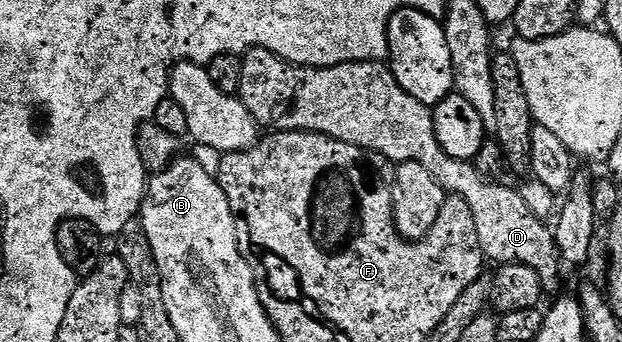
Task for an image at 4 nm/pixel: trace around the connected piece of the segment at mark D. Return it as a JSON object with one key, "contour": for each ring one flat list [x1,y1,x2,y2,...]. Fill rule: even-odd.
{"contour":[[251,49,240,58,241,61,241,102,251,111,258,126,273,125,274,130,288,131,301,129,305,133,322,133,331,139,339,139,343,143,351,143,355,147,369,153,378,152,398,163,414,161,427,167,446,194,461,197,471,207,475,215,476,230,479,231,481,250,490,262,497,261,498,266,511,263,523,263,531,267,541,277,546,290,553,291,557,285,557,276,561,273,563,262,557,250,557,239,552,228,549,229,542,218,537,217,524,202,523,195,512,189,508,183,492,180,476,168,473,163,451,159,443,147,439,147,439,139,435,135,435,123,430,106,419,103,395,79,393,70,388,64,380,61,356,61,343,63,326,69,312,69,306,65,293,65,283,61,266,49]]}

